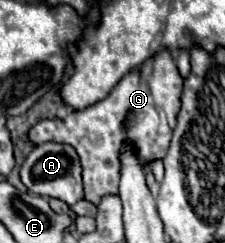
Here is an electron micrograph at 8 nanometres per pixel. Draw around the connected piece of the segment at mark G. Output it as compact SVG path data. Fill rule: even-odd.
M160 50L156 56L150 56L144 60L144 64L128 74L122 76L122 80L114 86L114 90L100 102L84 108L84 110L74 110L64 118L54 118L54 120L42 120L32 126L30 130L30 140L34 144L42 142L68 142L76 148L82 168L84 168L84 198L98 204L102 196L106 194L118 194L118 178L120 178L120 164L118 164L118 148L122 140L132 140L138 148L138 158L146 166L150 160L164 158L168 152L168 144L172 138L172 130L176 126L176 114L180 110L180 92L182 92L182 76L176 68L176 62L170 54L170 50Z

